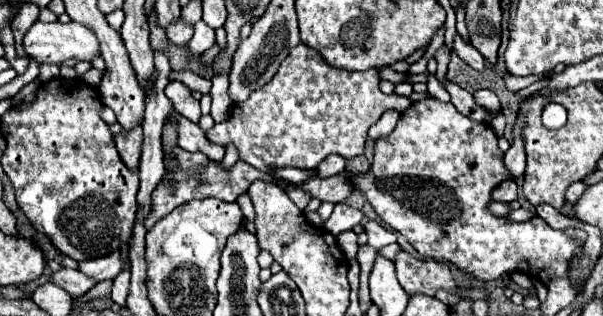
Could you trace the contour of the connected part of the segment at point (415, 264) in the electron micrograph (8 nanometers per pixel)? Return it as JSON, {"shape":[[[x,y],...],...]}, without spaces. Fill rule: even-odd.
{"shape":[[[401,250],[397,254],[395,272],[397,272],[399,284],[403,286],[403,290],[409,296],[415,296],[415,294],[435,296],[437,290],[441,290],[441,288],[447,292],[453,292],[457,288],[451,278],[448,264],[432,259],[423,262],[405,250]]]}

